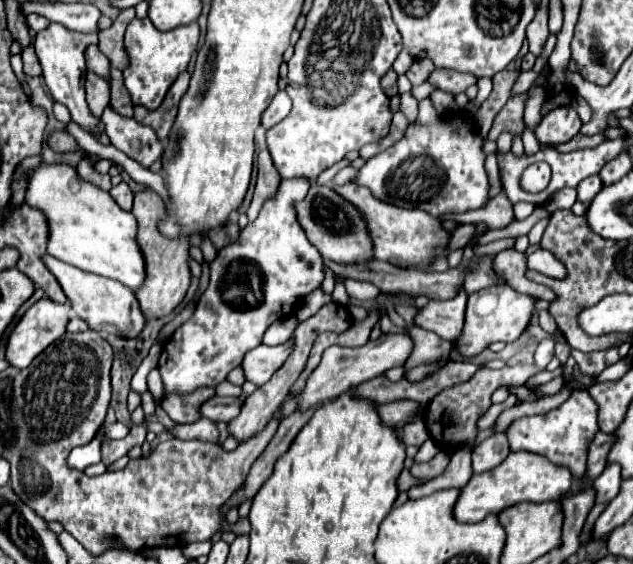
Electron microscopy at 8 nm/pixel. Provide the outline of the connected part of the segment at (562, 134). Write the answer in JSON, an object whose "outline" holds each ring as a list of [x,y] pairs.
{"outline":[[[571,105],[555,107],[539,121],[539,125],[535,127],[535,137],[541,145],[565,143],[579,133],[581,125],[583,123]]]}

